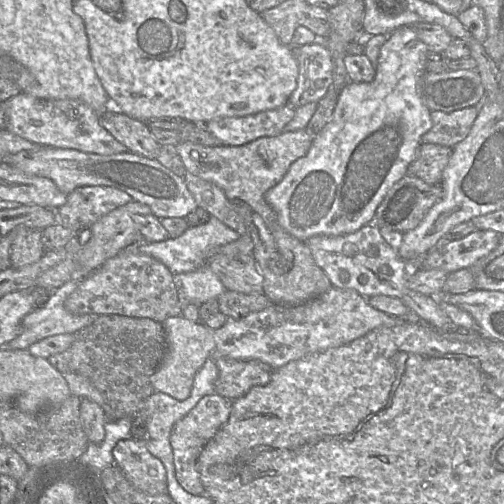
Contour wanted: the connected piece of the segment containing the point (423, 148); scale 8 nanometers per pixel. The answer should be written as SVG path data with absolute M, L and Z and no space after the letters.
M421 144L407 174L418 177L429 185L440 184L451 153L452 148L446 146Z

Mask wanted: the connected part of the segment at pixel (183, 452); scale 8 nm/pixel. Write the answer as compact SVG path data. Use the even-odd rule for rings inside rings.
M217 393L206 395L172 428L170 445L173 451L175 476L184 490L192 495L206 495L197 469L197 461L208 441L227 422L232 402Z

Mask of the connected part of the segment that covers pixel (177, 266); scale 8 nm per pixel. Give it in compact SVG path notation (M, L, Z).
M211 215L210 220L203 225L188 227L179 237L171 238L162 242L137 244L140 253L147 254L162 262L173 275L195 271L207 264L209 257L220 247L234 242L240 238L240 234Z

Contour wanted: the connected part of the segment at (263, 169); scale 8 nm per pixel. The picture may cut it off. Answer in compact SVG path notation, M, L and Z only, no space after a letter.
M308 129L283 132L277 136L260 137L240 146L204 146L180 142L177 152L185 168L220 187L244 219L251 237L252 256L264 280L263 293L272 304L297 306L324 294L331 282L315 263L306 244L286 232L265 199L266 192L278 184L290 166L309 151L314 135Z

